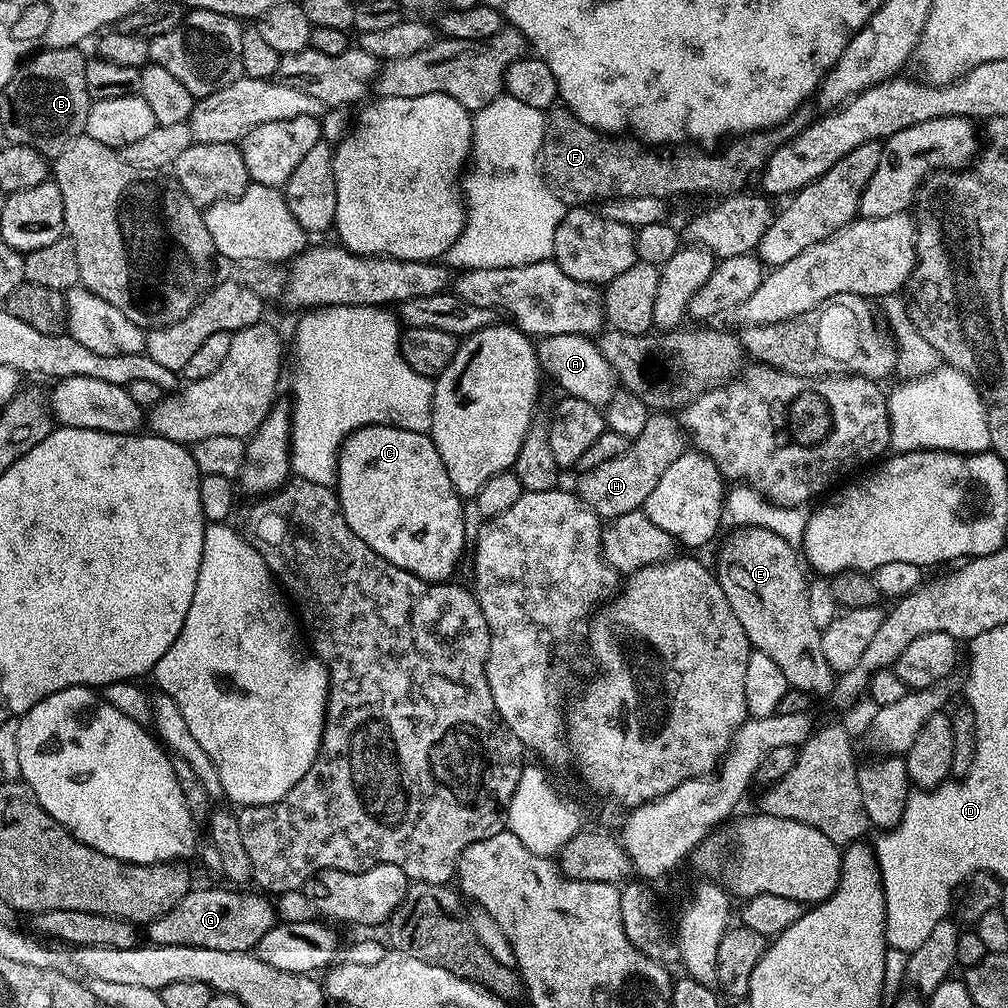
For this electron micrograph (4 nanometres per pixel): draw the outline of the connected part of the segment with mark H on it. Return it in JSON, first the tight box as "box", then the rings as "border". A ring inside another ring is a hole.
{"box":[574,411,686,522],"border":[[[653,411],[642,434],[629,443],[626,454],[618,454],[618,458],[610,458],[610,462],[594,466],[594,470],[580,472],[580,481],[574,485],[574,491],[593,514],[608,522],[622,514],[641,511],[646,498],[650,498],[650,490],[658,486],[658,478],[670,470],[673,462],[678,462],[685,450],[686,433],[679,419],[667,411]]]}

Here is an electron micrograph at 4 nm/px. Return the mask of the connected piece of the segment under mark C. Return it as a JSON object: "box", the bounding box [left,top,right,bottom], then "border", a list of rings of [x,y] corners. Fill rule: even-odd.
{"box":[334,424,464,582],"border":[[[371,424],[352,432],[345,438],[340,446],[340,452],[336,456],[334,491],[340,499],[342,514],[346,518],[346,526],[350,526],[350,530],[354,530],[354,534],[358,534],[358,538],[362,538],[362,542],[366,542],[366,546],[370,546],[370,550],[374,550],[374,554],[386,558],[386,562],[429,582],[448,582],[455,577],[452,575],[455,574],[456,567],[459,566],[460,559],[464,556],[464,508],[460,505],[463,504],[462,498],[454,490],[454,486],[450,482],[450,474],[446,474],[446,466],[442,466],[442,458],[438,454],[429,433],[402,430],[395,428],[392,424]]]}

